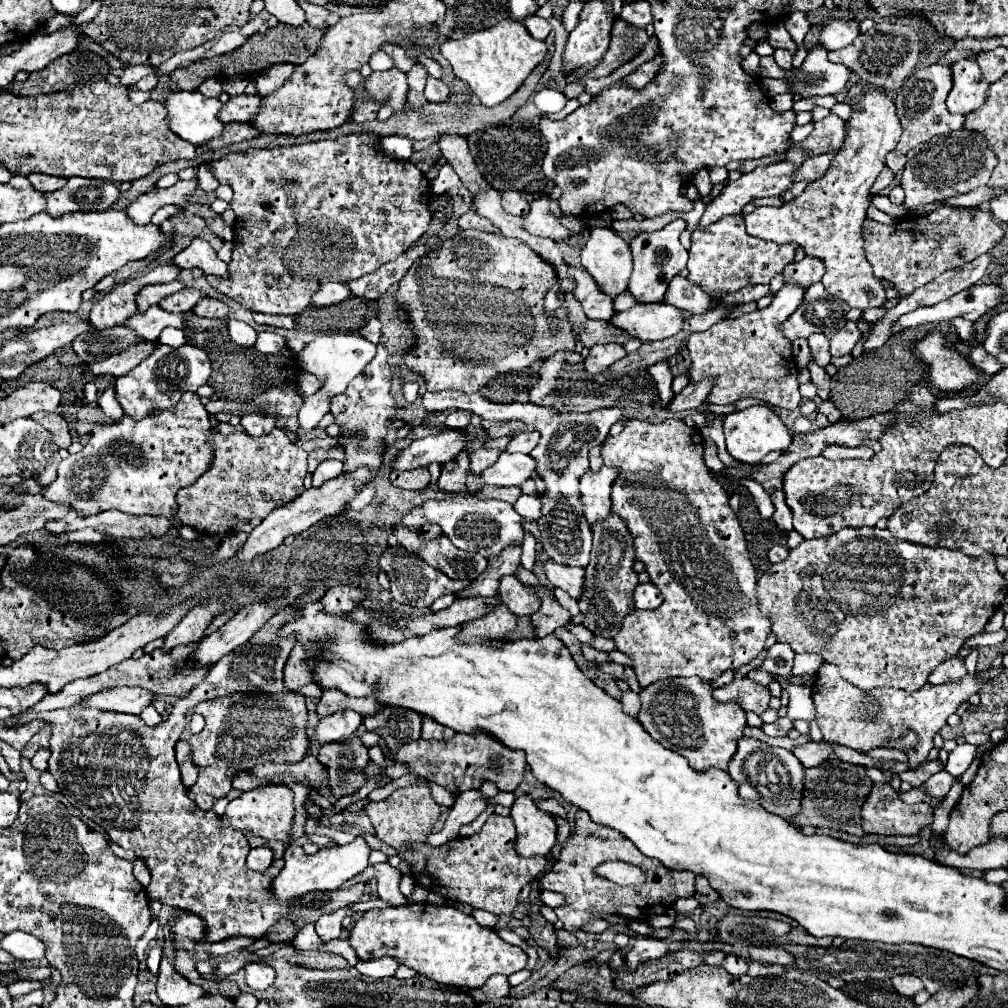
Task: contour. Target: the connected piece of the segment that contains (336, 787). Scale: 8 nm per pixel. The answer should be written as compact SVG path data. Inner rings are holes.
M358 736L346 742L324 744L318 752L318 760L328 768L328 784L332 788L332 796L342 798L366 784L362 770L368 762L368 748L360 742Z

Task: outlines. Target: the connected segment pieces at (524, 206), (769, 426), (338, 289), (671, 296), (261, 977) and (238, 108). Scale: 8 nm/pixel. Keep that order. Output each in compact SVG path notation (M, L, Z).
M508 190L508 192L504 192L504 194L502 194L502 208L504 208L504 212L506 212L506 214L522 216L522 214L526 214L526 212L528 212L530 204L528 204L526 200L522 200L518 192Z
M750 406L746 410L734 410L724 416L724 436L726 436L726 448L738 462L756 466L762 462L762 458L772 452L784 452L792 444L792 434L788 432L786 424L780 420L780 416L770 410L768 406Z
M330 282L330 284L324 284L324 286L312 296L312 304L316 304L316 306L338 304L338 302L346 300L350 294L352 294L352 292L350 292L348 284L342 284L342 282Z
M674 276L674 280L670 282L662 300L678 306L690 314L700 314L700 312L710 310L710 306L714 306L710 296L706 296L696 284L690 284L682 276Z
M250 962L244 966L244 972L246 972L246 984L252 990L266 990L274 982L274 968L266 964Z
M242 94L230 98L222 108L222 122L250 122L262 110L262 96Z

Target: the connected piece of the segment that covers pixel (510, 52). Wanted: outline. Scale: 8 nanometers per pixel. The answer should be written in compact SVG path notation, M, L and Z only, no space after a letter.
M504 18L496 26L472 32L458 40L444 40L440 52L450 62L454 74L470 84L470 90L484 106L496 106L512 96L522 80L538 66L546 56L546 44L532 38L522 22Z

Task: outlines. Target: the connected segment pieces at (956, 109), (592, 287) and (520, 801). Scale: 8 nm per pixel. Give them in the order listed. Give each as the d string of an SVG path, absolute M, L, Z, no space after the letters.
M970 58L952 64L954 90L946 98L946 106L954 114L966 114L982 106L988 92L988 80L982 76L978 64Z
M568 264L568 274L574 280L574 296L584 308L588 318L594 320L610 320L616 312L612 306L612 300L604 296L604 292L598 288L596 280L584 270Z
M520 796L510 808L516 824L516 846L520 856L546 856L556 844L556 822L550 814L542 812L530 796Z

